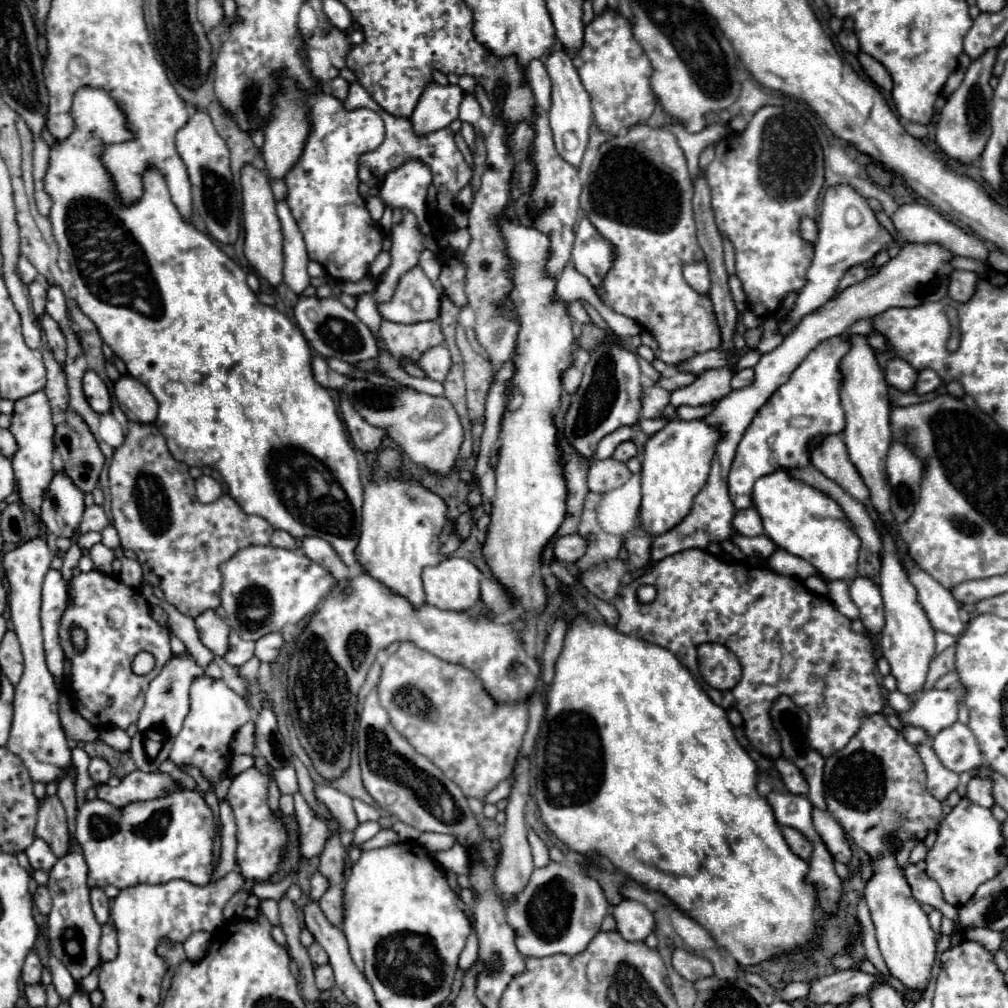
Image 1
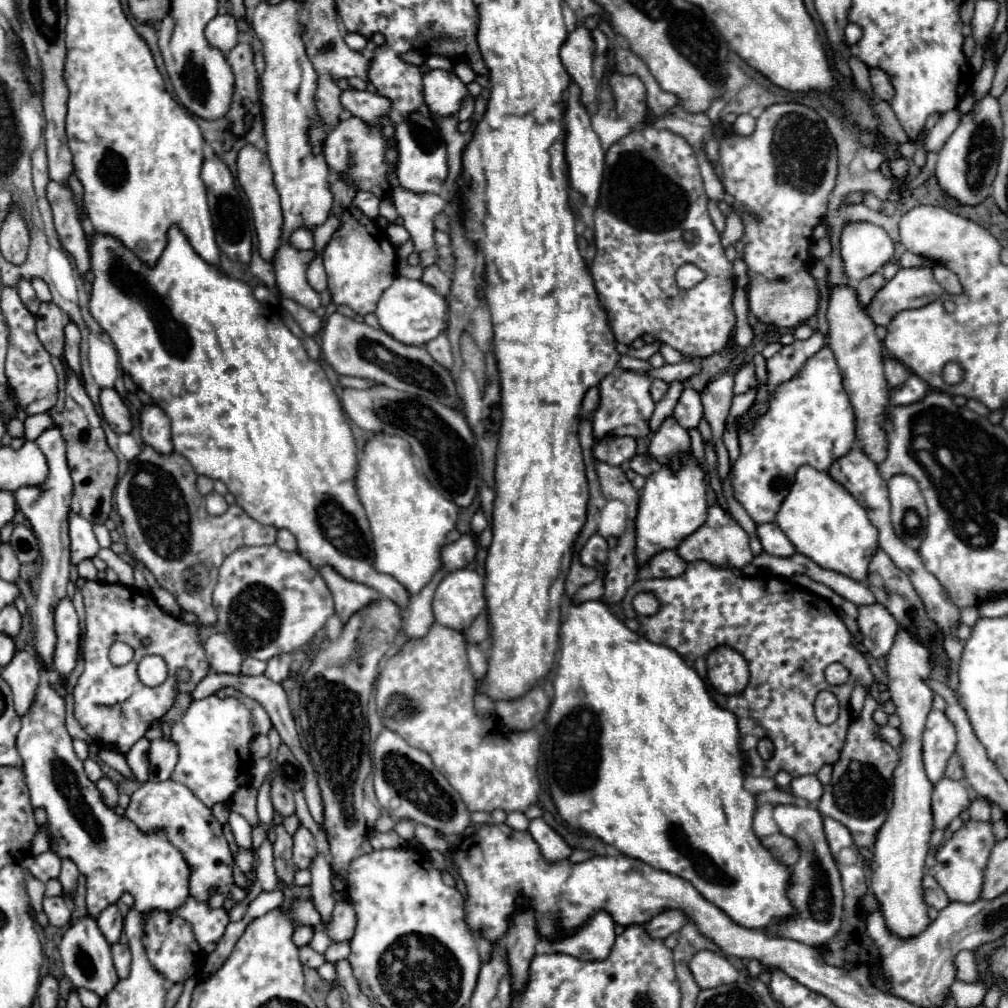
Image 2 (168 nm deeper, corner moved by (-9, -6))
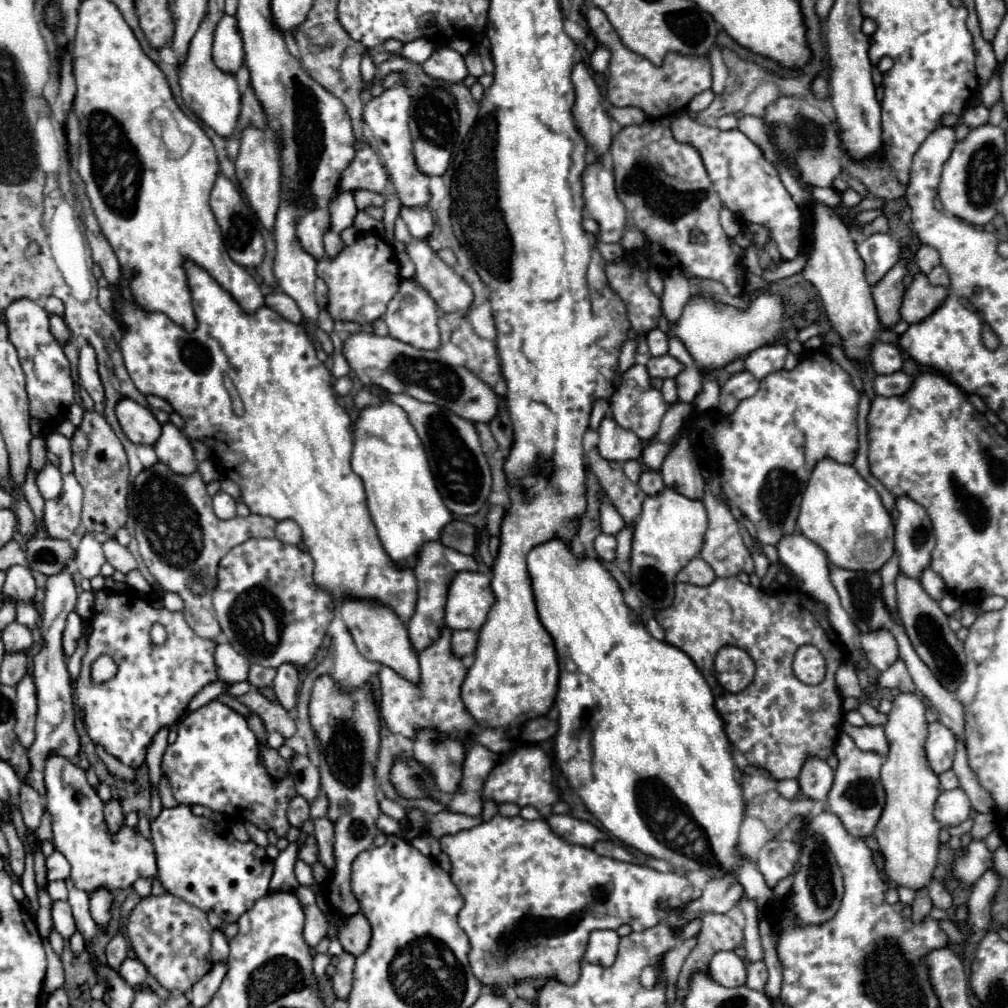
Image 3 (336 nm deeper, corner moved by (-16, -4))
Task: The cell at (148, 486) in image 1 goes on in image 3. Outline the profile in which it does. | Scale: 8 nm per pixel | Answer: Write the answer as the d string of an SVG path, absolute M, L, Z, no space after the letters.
M158 462L146 470L142 470L136 480L132 482L132 506L130 514L136 520L136 540L140 546L140 554L144 558L144 564L148 566L150 574L158 580L162 590L176 592L184 600L184 614L188 624L194 628L194 632L202 638L216 638L222 630L216 622L214 606L212 606L212 590L216 588L218 578L218 564L226 556L226 552L248 538L272 538L276 530L276 520L266 516L250 514L246 518L236 516L230 520L220 520L212 510L212 498L206 492L206 484L202 480L202 474L196 470L188 476L174 474L172 468L164 462Z

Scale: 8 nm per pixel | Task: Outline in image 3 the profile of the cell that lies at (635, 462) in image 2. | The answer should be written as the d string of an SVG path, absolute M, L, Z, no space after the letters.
M644 470L642 476L640 476L638 486L640 486L648 496L654 496L654 494L658 494L658 492L664 488L664 480L662 480L660 472L656 472L656 470Z

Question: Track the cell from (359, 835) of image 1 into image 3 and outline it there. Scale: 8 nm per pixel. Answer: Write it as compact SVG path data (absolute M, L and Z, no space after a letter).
M382 798L382 800L380 800L380 810L382 810L386 816L390 816L390 818L394 818L394 820L398 820L398 822L406 818L406 810L404 810L398 802L388 800L388 798Z

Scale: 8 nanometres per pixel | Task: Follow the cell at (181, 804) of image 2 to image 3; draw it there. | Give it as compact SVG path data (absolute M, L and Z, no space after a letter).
M190 804L162 808L162 812L150 820L150 832L162 886L188 904L204 912L216 910L224 922L236 922L256 900L268 894L274 864L268 860L266 850L252 840L238 842L226 838L224 828L214 820L196 816Z

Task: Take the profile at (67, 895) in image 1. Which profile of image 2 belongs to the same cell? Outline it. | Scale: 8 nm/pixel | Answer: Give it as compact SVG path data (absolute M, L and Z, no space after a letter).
M91 916L77 920L75 924L71 924L71 928L65 930L63 940L59 944L59 952L61 952L61 960L63 960L63 970L77 988L93 990L99 998L105 998L119 982L119 976L111 962L111 948L107 944L105 936L101 934L97 922Z

